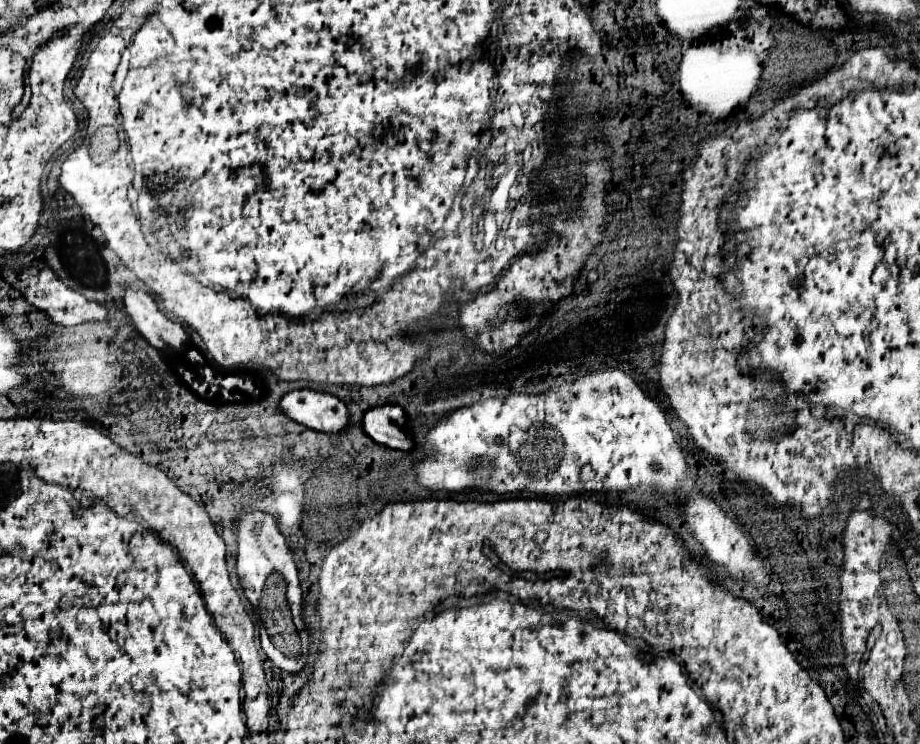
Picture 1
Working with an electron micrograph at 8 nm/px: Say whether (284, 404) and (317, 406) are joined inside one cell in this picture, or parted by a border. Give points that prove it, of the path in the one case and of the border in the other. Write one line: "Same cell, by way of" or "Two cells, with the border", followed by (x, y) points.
Same cell, by way of (309, 408)

